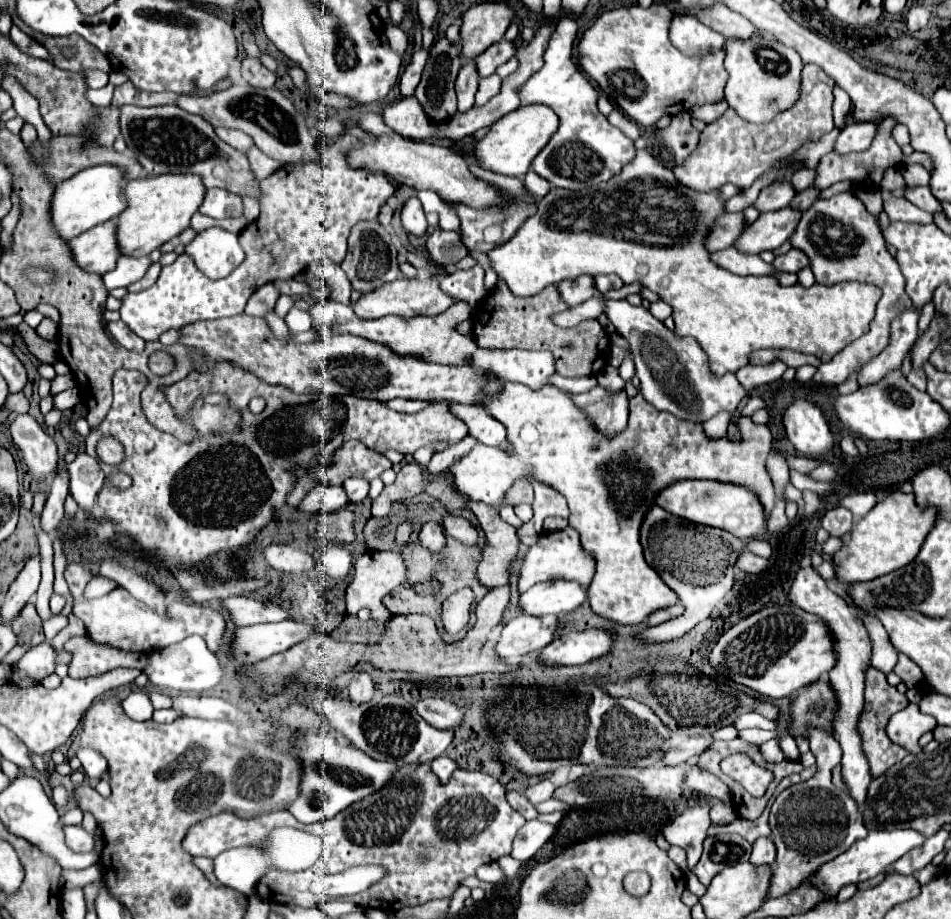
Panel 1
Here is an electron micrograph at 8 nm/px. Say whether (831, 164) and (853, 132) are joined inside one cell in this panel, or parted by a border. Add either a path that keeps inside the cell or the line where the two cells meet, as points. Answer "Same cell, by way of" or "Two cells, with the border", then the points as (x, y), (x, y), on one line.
Two cells, with the border (833, 152), (839, 156), (844, 156), (869, 149), (876, 134), (877, 122)

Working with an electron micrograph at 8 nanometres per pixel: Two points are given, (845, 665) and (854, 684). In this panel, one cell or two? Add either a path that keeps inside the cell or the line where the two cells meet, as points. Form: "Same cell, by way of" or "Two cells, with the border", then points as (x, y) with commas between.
Same cell, by way of (850, 674)

